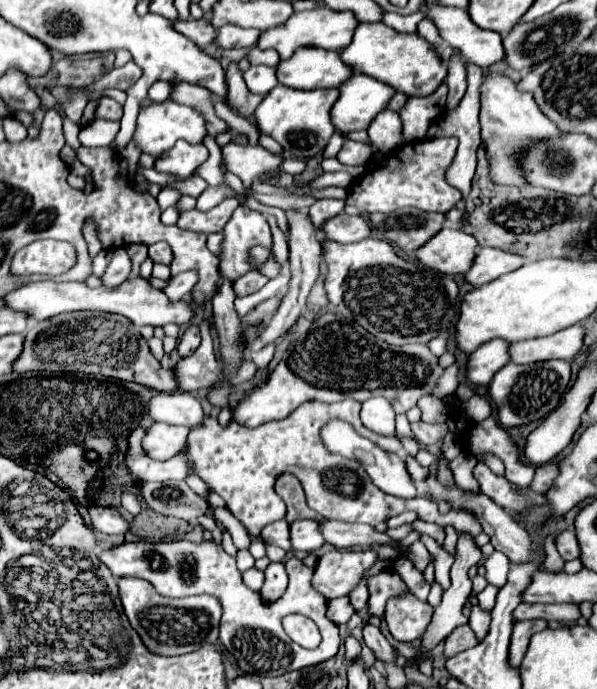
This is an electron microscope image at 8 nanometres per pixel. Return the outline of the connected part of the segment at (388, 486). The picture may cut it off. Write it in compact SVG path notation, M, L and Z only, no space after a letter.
M329 421L323 427L321 437L323 437L323 443L327 445L327 449L331 449L331 453L339 453L343 457L357 459L363 465L363 469L369 473L369 477L373 479L373 483L381 491L385 491L389 495L395 495L395 497L401 497L401 499L411 499L411 497L417 495L417 489L415 489L415 485L413 485L407 469L405 469L405 461L399 455L395 455L395 453L383 451L381 447L377 447L371 441L367 441L365 437L359 437L355 433L355 429L351 429L351 425L347 425L345 421Z

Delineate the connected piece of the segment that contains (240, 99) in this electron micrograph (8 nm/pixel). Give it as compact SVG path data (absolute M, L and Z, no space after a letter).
M229 63L227 67L227 105L237 113L237 115L253 115L257 105L263 101L263 95L251 93L243 81L243 71L239 69L237 63Z

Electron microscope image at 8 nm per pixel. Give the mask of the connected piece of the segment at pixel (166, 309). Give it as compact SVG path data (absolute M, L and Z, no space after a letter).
M129 245L129 257L133 261L133 273L131 277L121 283L119 287L103 287L103 289L89 289L87 283L55 283L55 281L39 281L29 283L17 289L15 293L9 293L5 301L11 309L23 309L25 313L31 313L33 319L43 321L59 313L67 311L109 311L119 313L127 319L131 319L137 327L151 325L151 327L163 327L167 323L175 325L189 325L195 317L193 305L189 301L171 301L163 291L153 289L145 279L139 275L139 265L147 257L145 245Z

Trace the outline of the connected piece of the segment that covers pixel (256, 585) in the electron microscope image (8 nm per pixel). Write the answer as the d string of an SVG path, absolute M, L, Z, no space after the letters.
M253 567L253 569L249 569L249 571L243 573L243 581L245 581L251 589L259 591L261 585L263 585L263 571L259 571L259 569Z

